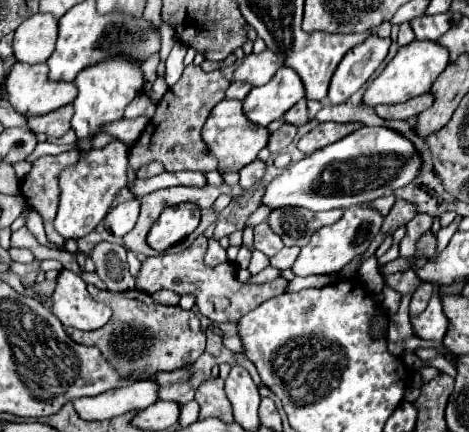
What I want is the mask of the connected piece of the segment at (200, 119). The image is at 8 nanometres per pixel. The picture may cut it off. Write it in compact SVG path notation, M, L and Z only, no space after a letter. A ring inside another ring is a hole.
M189 65L185 67L181 79L175 87L171 87L161 103L157 105L155 119L149 121L147 129L139 137L137 145L129 153L129 161L137 171L141 163L149 163L153 159L161 161L165 171L215 171L217 159L211 157L207 145L201 139L201 129L211 113L211 109L225 99L225 91L229 81L223 77L221 71L205 73L201 67Z

